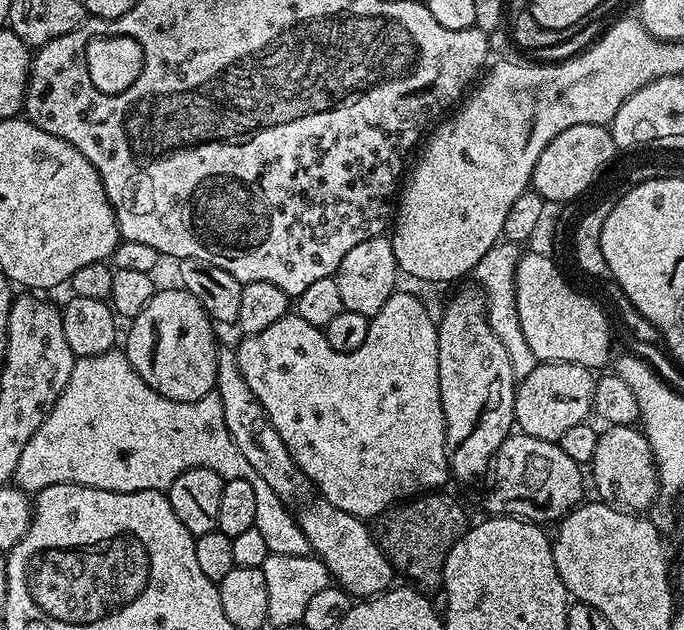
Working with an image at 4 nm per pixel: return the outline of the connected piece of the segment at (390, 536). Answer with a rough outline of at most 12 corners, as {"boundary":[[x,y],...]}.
{"boundary":[[447,491],[379,512],[370,531],[409,585],[439,593],[470,527]]}

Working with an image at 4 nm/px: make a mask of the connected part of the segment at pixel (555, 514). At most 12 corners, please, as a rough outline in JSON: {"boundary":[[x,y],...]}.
{"boundary":[[504,439],[485,513],[541,526],[585,499],[559,443]]}

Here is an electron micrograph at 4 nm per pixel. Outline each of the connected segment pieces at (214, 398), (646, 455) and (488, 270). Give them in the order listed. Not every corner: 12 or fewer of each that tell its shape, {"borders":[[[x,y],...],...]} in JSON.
{"borders":[[[120,350],[77,359],[14,484],[164,492],[250,482],[269,553],[312,552],[226,430]],[[639,427],[600,432],[590,471],[597,497],[640,514],[660,496]],[[498,242],[475,283],[517,381],[538,363],[518,322],[521,249]]]}

